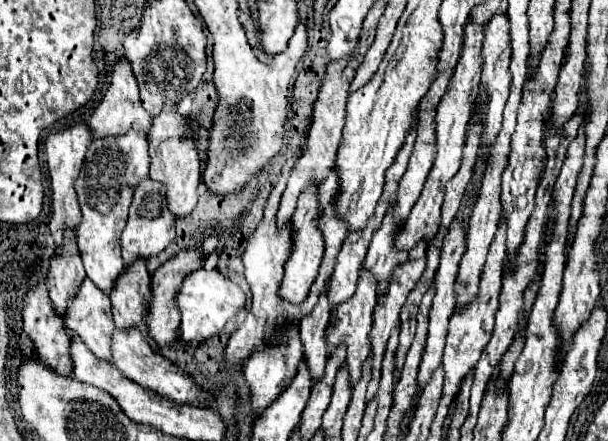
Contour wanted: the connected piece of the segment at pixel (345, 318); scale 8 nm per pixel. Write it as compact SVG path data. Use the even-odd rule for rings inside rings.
M362 270L354 296L346 304L338 304L338 310L336 310L338 320L326 332L326 342L328 342L330 352L334 352L340 344L346 346L346 368L350 372L350 386L352 388L354 388L354 384L358 384L358 380L362 376L362 364L366 362L366 358L370 354L368 334L370 334L370 328L372 328L374 306L376 306L376 280L374 280L374 276L370 276L370 272Z

